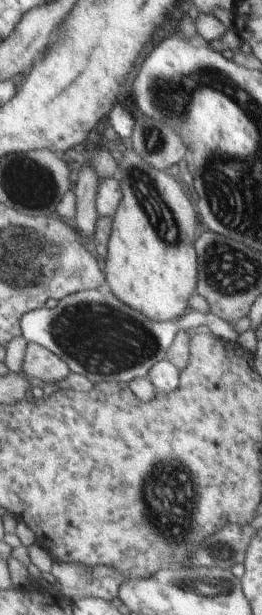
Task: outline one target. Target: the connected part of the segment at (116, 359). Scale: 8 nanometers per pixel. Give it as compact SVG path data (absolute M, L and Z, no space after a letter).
M107 289L84 290L81 292L76 292L75 294L66 296L62 301L58 301L57 306L52 309L50 309L50 307L44 306L29 311L21 317L21 330L23 331L23 337L28 342L34 342L40 344L41 346L44 346L45 348L48 348L49 350L52 350L52 353L59 355L65 362L68 362L68 365L71 366L71 371L75 371L80 375L85 375L86 377L88 377L88 379L90 379L90 381L92 381L93 384L95 384L96 382L121 381L130 385L131 381L135 380L136 378L148 377L155 363L157 361L165 359L167 349L171 347L172 340L175 339L175 333L178 330L187 331L188 328L195 327L199 324L206 325L209 328L210 332L216 333L217 337L224 337L225 340L236 341L238 337L238 333L233 329L234 324L231 325L226 320L224 320L224 318L220 318L210 311L205 313L193 311L192 313L188 313L186 317L181 317L180 321L175 322L154 322L153 319L146 317L146 315L144 315L144 313L142 313L141 311L138 311L137 309L126 305L123 301L120 301L120 299L118 299L118 297L114 295L114 293Z

